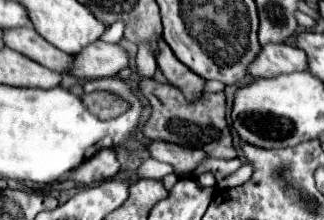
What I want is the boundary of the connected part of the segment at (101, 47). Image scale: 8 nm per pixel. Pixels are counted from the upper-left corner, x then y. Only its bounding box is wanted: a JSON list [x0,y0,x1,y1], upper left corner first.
[70,41,128,81]

